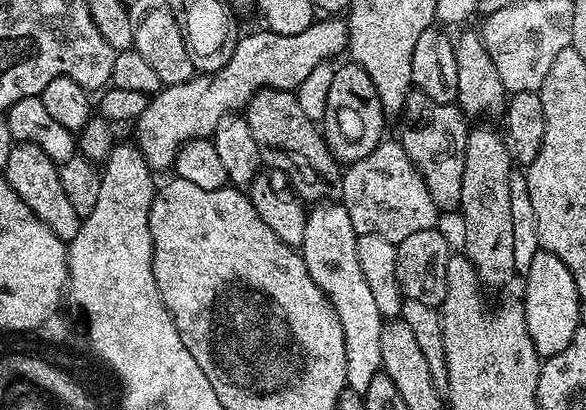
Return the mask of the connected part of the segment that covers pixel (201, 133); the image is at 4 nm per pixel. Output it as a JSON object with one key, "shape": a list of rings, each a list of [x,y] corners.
{"shape":[[[341,18],[318,19],[303,34],[275,34],[268,30],[242,35],[235,50],[223,66],[212,74],[197,74],[182,84],[162,87],[150,99],[147,110],[135,121],[137,149],[143,154],[154,173],[172,169],[177,163],[179,150],[192,140],[212,137],[221,119],[229,113],[240,113],[249,99],[262,88],[278,88],[293,92],[315,70],[315,66],[332,61],[349,47],[349,30]]]}

